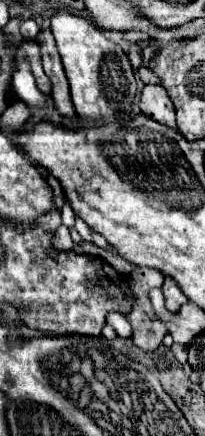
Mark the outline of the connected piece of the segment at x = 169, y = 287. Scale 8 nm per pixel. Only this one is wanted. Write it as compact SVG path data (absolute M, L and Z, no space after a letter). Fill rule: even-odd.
M166 277L164 279L164 285L162 285L162 293L164 293L164 299L166 299L166 309L172 311L172 313L178 313L180 305L188 303L186 295L180 291L180 287L174 283L174 279Z

